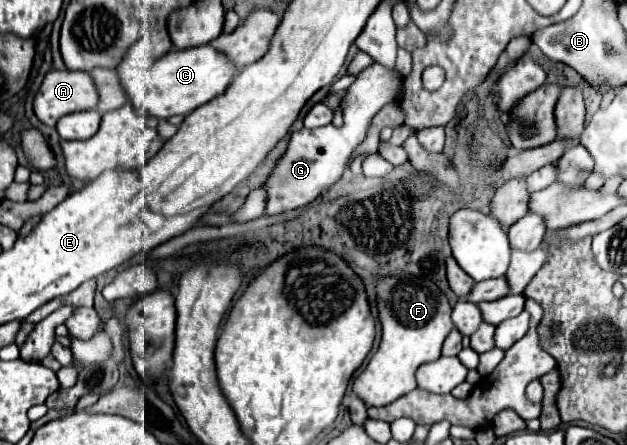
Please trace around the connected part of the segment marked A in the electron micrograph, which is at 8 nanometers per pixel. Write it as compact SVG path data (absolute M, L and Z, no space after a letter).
M49 71L35 97L33 109L41 123L55 127L59 117L97 109L99 93L85 71Z

